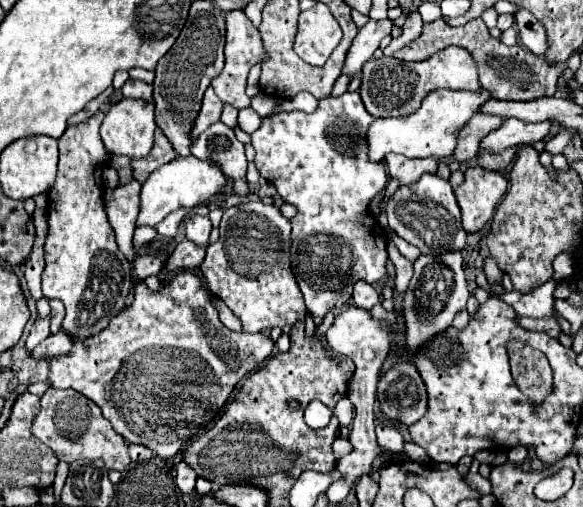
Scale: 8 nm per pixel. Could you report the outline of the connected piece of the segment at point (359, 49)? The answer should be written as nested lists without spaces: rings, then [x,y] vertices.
[[[369,19],[355,35],[351,49],[347,51],[347,61],[343,65],[343,73],[347,75],[357,75],[361,71],[361,67],[365,65],[365,61],[369,61],[373,57],[373,53],[377,51],[381,39],[385,35],[389,35],[393,29],[393,23],[389,19],[383,21],[373,21]]]

